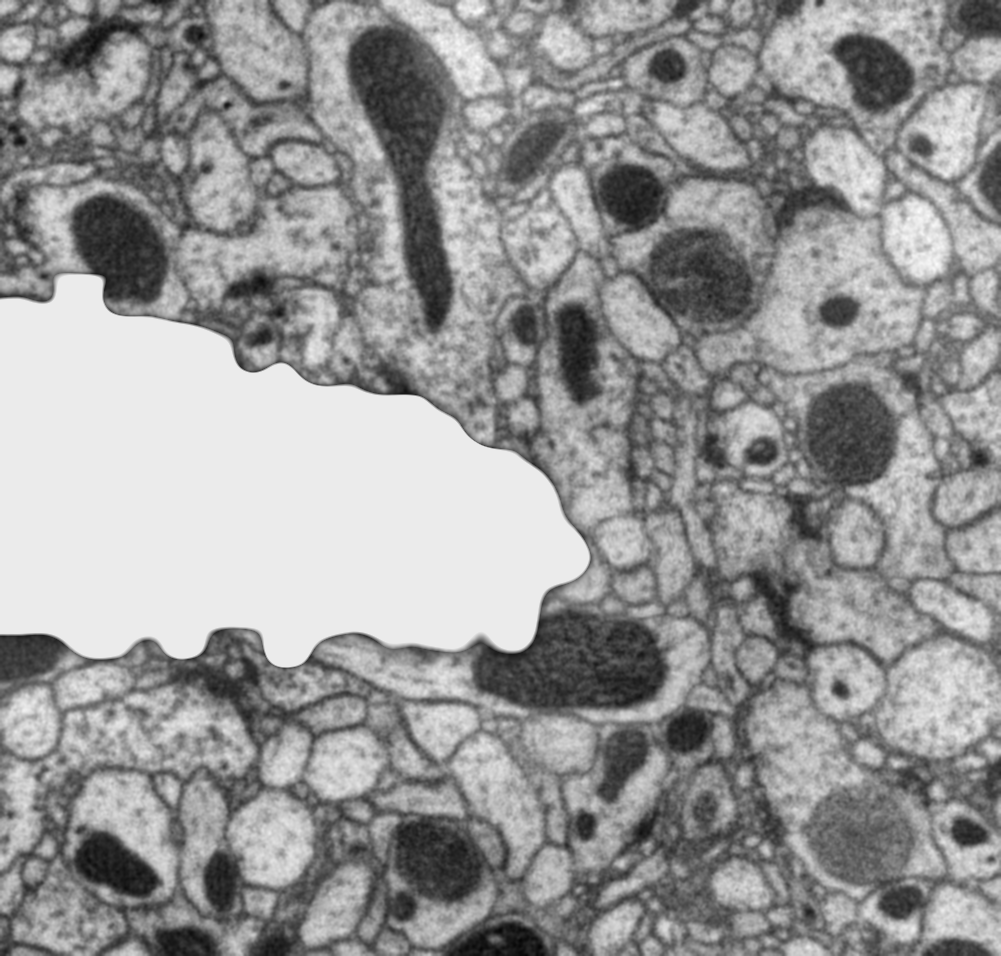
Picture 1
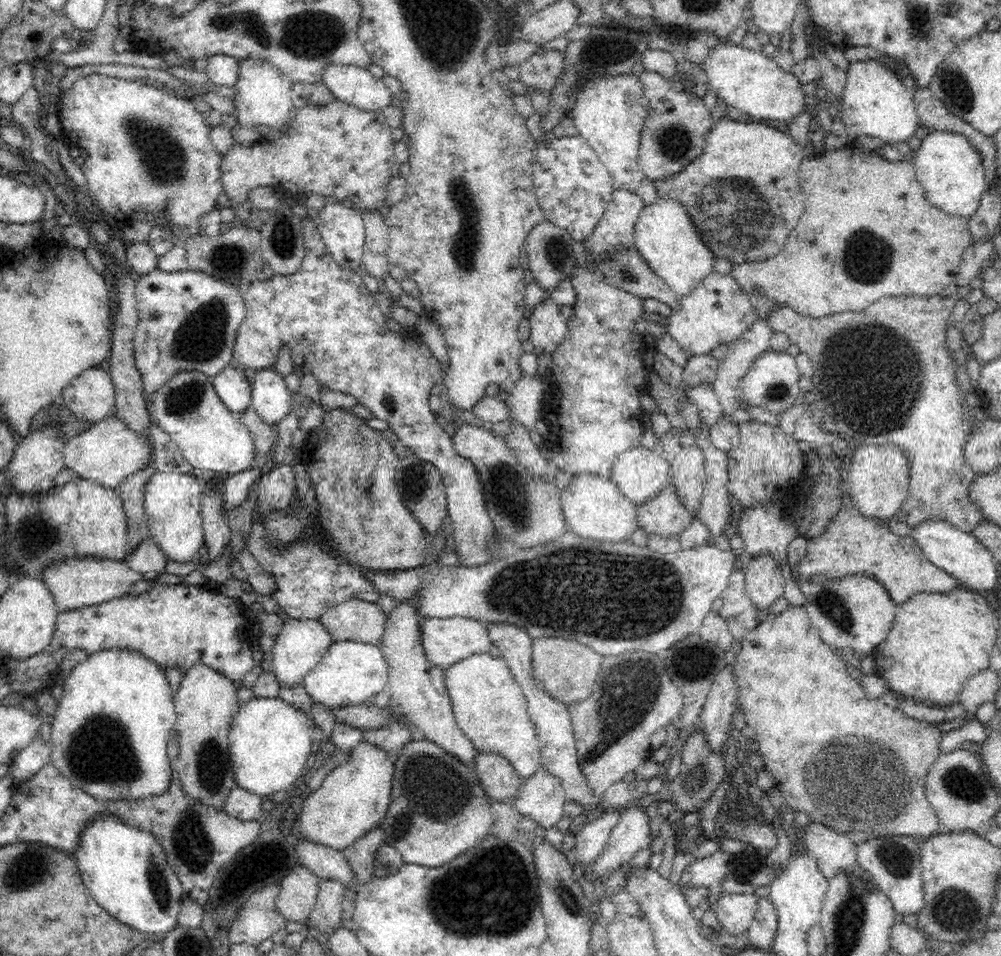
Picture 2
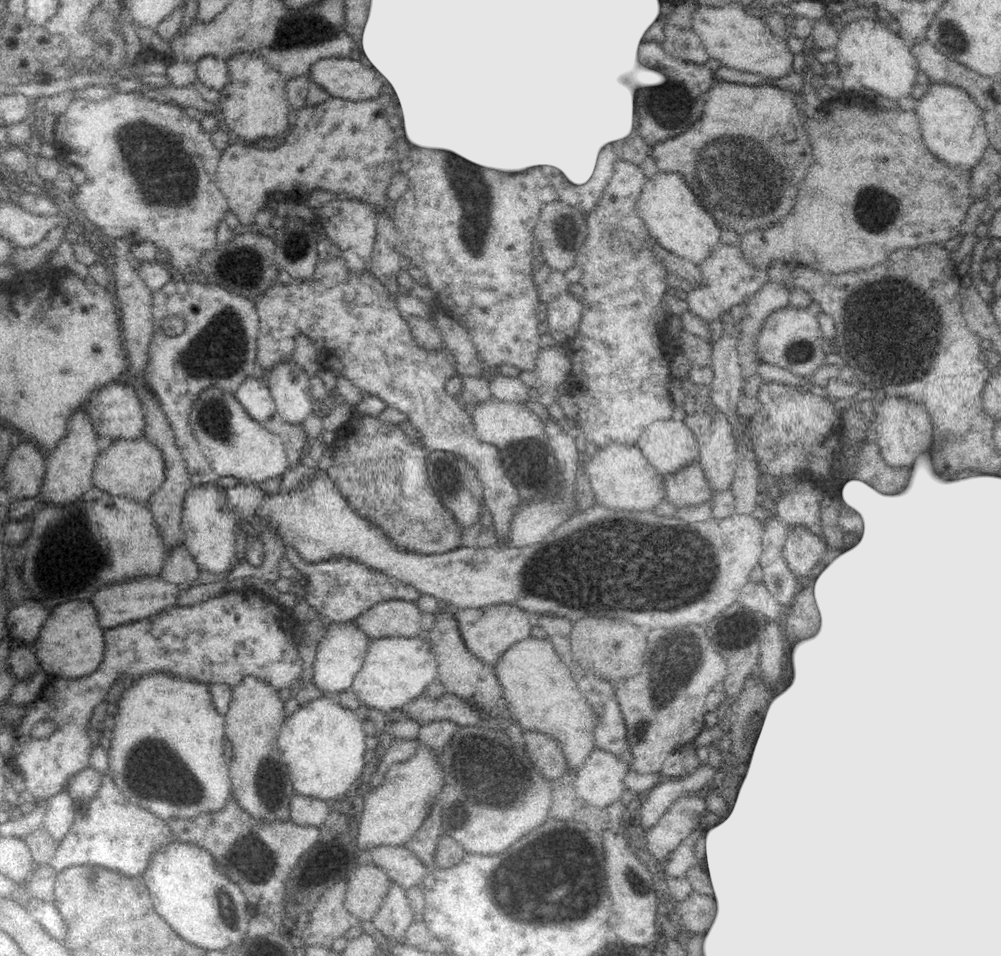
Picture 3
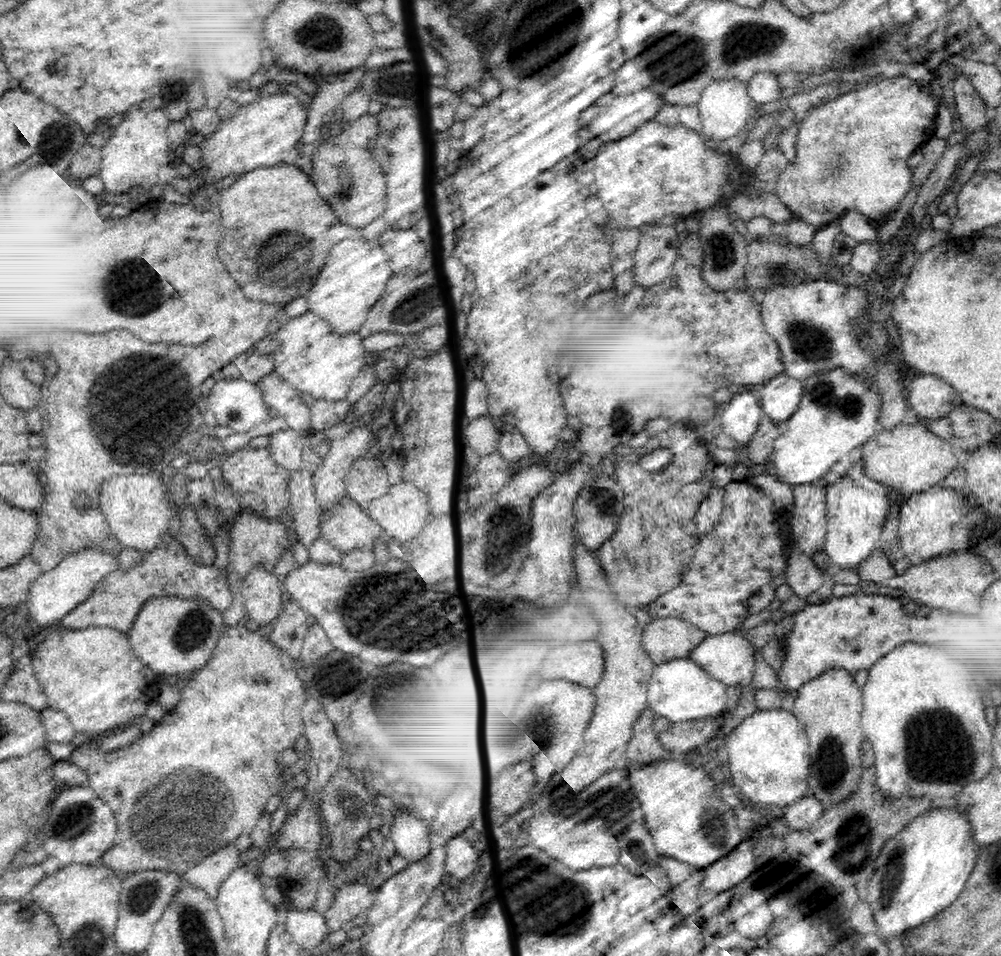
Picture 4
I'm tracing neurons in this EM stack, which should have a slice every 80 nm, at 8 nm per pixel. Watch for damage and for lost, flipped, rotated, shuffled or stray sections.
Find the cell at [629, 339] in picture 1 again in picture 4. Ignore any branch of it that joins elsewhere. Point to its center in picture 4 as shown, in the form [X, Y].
[355, 274]

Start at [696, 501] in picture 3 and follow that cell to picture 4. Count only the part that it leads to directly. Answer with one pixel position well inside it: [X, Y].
[345, 526]

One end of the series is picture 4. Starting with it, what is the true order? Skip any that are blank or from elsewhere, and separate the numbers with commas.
4, 2, 3, 1

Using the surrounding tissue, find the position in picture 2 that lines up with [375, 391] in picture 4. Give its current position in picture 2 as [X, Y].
[656, 349]

